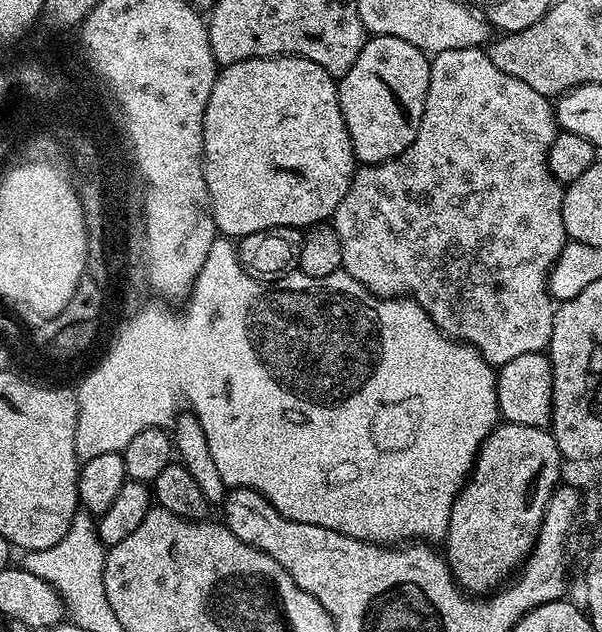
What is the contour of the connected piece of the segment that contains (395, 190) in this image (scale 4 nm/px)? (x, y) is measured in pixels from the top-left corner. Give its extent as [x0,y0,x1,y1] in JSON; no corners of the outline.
[332,48,568,368]

